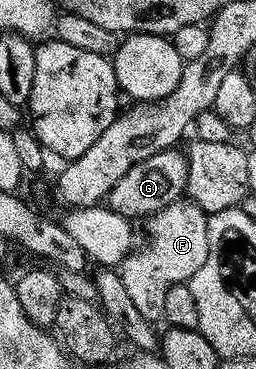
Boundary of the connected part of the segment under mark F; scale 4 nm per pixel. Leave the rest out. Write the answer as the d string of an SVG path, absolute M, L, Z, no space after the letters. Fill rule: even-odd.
M180 202L150 217L145 227L151 235L151 245L135 250L121 265L121 275L129 295L144 318L152 322L163 320L165 298L178 284L190 285L191 279L209 262L209 216L192 202Z

